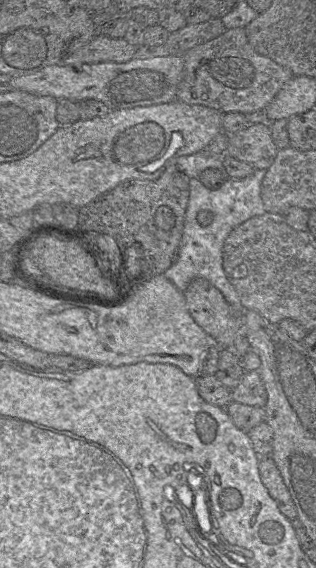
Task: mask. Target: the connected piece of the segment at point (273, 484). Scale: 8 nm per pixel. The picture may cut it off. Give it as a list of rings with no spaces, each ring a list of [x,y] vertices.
[[[270,456],[259,457],[258,468],[261,481],[269,495],[276,501],[281,513],[294,527],[295,519],[298,518],[297,511],[273,459]]]

